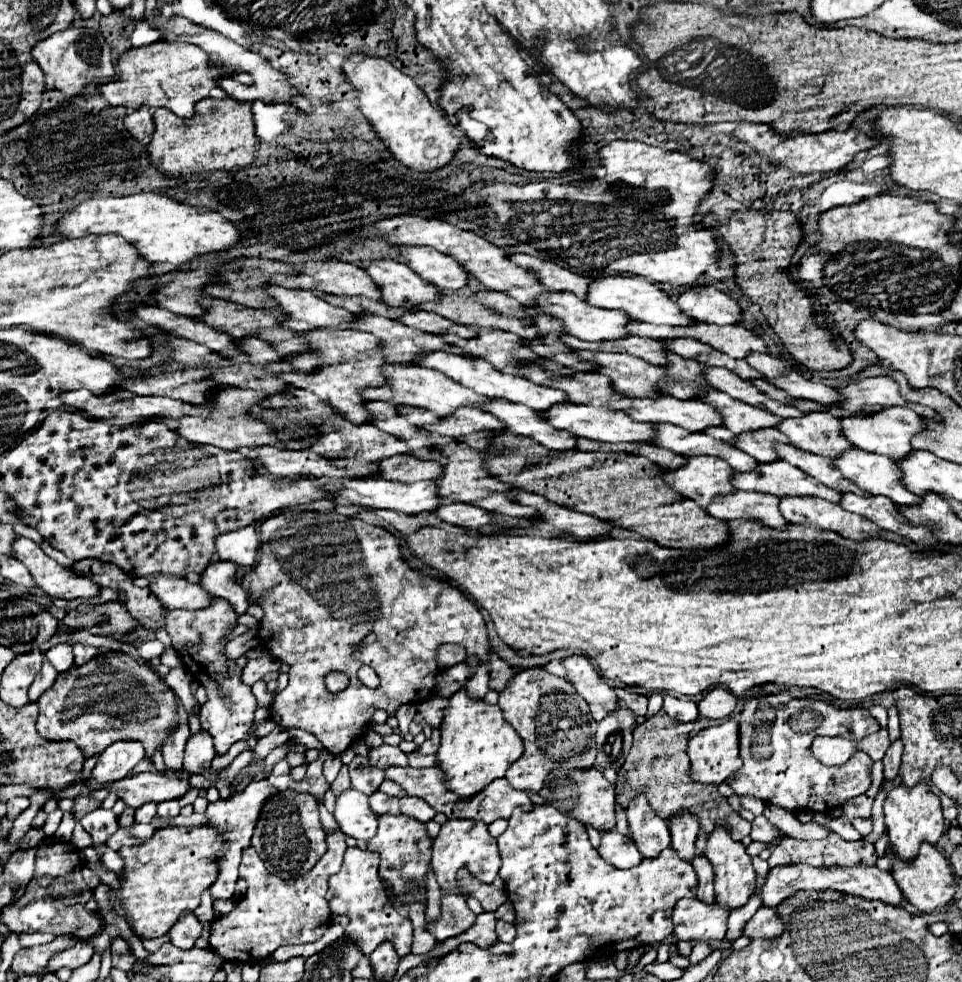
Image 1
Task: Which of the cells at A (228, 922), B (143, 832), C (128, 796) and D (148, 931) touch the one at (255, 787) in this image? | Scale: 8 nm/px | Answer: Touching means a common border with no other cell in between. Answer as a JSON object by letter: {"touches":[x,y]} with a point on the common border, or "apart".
{"A":{"touches":[240,860]},"B":"apart","C":"apart","D":{"touches":[220,851]}}

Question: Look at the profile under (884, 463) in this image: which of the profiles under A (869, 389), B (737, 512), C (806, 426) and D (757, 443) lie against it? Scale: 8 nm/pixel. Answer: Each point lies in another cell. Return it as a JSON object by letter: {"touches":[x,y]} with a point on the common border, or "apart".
{"A":"apart","B":"apart","C":{"touches":[841,453]},"D":"apart"}

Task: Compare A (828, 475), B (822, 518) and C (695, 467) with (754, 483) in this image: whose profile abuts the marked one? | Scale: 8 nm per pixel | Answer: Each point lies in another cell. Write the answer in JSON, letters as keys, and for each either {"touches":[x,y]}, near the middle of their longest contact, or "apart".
{"A":{"touches":[809,475]},"B":{"touches":[811,496]},"C":{"touches":[730,482]}}

